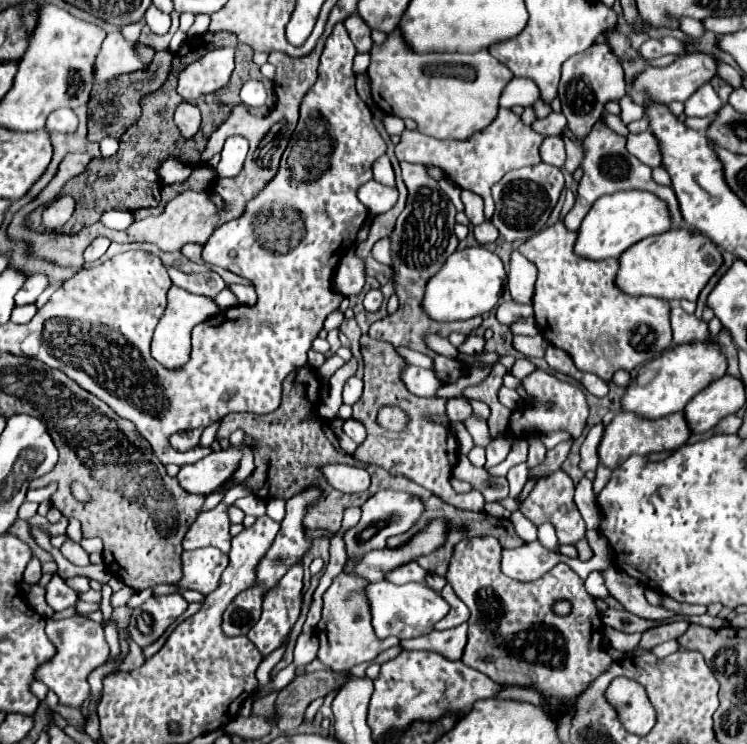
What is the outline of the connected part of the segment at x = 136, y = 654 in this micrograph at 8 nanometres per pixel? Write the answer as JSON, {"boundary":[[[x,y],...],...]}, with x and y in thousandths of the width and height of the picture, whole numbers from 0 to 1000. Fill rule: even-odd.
{"boundary":[[[173,859],[173,870],[175,870],[175,875],[173,875],[170,886],[165,888],[165,894],[159,897],[159,902],[181,899],[181,897],[186,897],[186,894],[194,888],[194,883],[191,883],[191,878],[189,878],[189,870],[186,870],[186,867],[178,867],[178,862],[175,862],[175,859]]]}

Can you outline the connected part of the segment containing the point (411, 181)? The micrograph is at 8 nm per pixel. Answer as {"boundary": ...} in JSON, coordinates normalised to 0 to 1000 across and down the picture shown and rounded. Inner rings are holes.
{"boundary":[[[539,216],[537,230],[539,230],[539,243],[548,254],[548,265],[545,265],[542,281],[537,284],[537,289],[531,294],[526,313],[523,313],[526,386],[534,399],[534,415],[510,431],[502,431],[494,442],[494,450],[499,456],[523,461],[526,466],[548,466],[553,472],[580,480],[580,485],[582,485],[580,496],[588,504],[590,515],[606,515],[625,499],[625,493],[617,488],[612,491],[612,483],[598,483],[598,480],[582,474],[580,469],[574,469],[569,461],[569,453],[574,448],[585,448],[590,453],[601,453],[606,445],[631,448],[636,440],[644,437],[644,426],[633,426],[628,431],[609,431],[606,437],[585,437],[582,431],[574,431],[574,426],[569,426],[569,421],[564,421],[564,399],[566,399],[569,380],[574,378],[574,372],[582,370],[593,359],[598,345],[612,335],[614,321],[606,313],[612,281],[604,273],[604,267],[598,265],[598,259],[593,259],[588,254],[585,243],[574,235],[569,222],[553,222],[553,219]]]}

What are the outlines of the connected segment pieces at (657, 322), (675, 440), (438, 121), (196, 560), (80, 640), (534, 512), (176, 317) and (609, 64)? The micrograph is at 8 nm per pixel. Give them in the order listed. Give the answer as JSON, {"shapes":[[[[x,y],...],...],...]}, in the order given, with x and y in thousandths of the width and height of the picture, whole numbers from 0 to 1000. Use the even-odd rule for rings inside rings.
{"shapes":[[[[743,300],[724,313],[705,321],[695,340],[703,343],[716,359],[722,362],[716,397],[714,397],[714,415],[722,448],[743,466],[754,469],[764,477],[767,488],[786,501],[797,501],[805,509],[815,512],[826,496],[847,499],[850,493],[882,480],[890,469],[901,464],[898,442],[896,442],[896,418],[898,410],[890,402],[877,399],[845,399],[837,397],[823,386],[823,367],[829,362],[829,351],[810,348],[810,351],[788,351],[778,348],[767,340],[767,327],[772,313],[762,313],[754,300]]],[[[829,555],[815,571],[810,571],[807,590],[802,595],[802,622],[821,633],[845,612],[866,614],[869,609],[877,609],[877,606],[896,606],[896,603],[904,606],[912,598],[917,598],[922,585],[925,582],[922,582],[914,555],[901,555],[896,560],[885,560],[874,566],[853,560],[853,558],[842,558],[842,555]]],[[[531,39],[518,47],[513,60],[499,60],[491,101],[497,129],[506,145],[515,153],[553,160],[564,179],[585,187],[622,187],[649,173],[665,155],[671,122],[687,106],[687,98],[657,77],[655,69],[636,74],[558,74],[542,66]],[[609,90],[617,90],[617,98]]],[[[264,738],[245,741],[245,776],[234,784],[242,794],[258,792],[272,800],[280,800],[293,789],[296,770],[307,759],[307,749],[293,738]]],[[[92,829],[82,835],[63,835],[60,851],[66,862],[74,867],[74,880],[50,897],[50,915],[58,915],[68,929],[76,931],[82,948],[92,948],[108,953],[114,940],[119,937],[116,910],[124,899],[138,894],[146,886],[146,867],[138,856],[138,840],[114,829]]],[[[746,633],[740,636],[738,641],[732,644],[722,644],[716,649],[716,655],[711,657],[711,663],[705,665],[705,671],[697,676],[697,690],[716,706],[724,706],[724,703],[738,703],[746,714],[746,722],[748,722],[748,730],[772,730],[778,724],[783,724],[783,703],[780,703],[780,695],[767,673],[767,660],[770,660],[770,649],[764,647],[764,641],[756,636],[756,633]]],[[[229,383],[229,388],[224,391],[224,413],[221,413],[221,423],[216,423],[213,437],[207,442],[205,450],[205,461],[202,461],[202,477],[221,491],[224,496],[234,496],[242,493],[245,488],[250,488],[253,483],[253,469],[256,469],[256,442],[258,437],[285,426],[293,421],[293,410],[288,410],[285,399],[274,399],[274,397],[261,397],[253,394],[237,383]]],[[[797,58],[794,63],[762,77],[751,93],[748,128],[746,128],[751,133],[762,176],[772,187],[780,187],[783,179],[788,179],[788,173],[794,171],[794,165],[805,157],[810,138],[818,133],[829,136],[837,128],[837,122],[839,114],[834,106],[831,79],[826,79],[823,69],[813,58]]]]}

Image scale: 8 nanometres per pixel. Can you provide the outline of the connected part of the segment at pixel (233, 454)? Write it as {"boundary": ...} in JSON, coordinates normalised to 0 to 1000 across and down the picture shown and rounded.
{"boundary":[[[309,598],[304,606],[285,606],[264,622],[245,625],[237,636],[237,647],[253,663],[280,665],[285,657],[290,657],[290,652],[296,652],[296,647],[307,644],[320,620],[323,606]]]}

